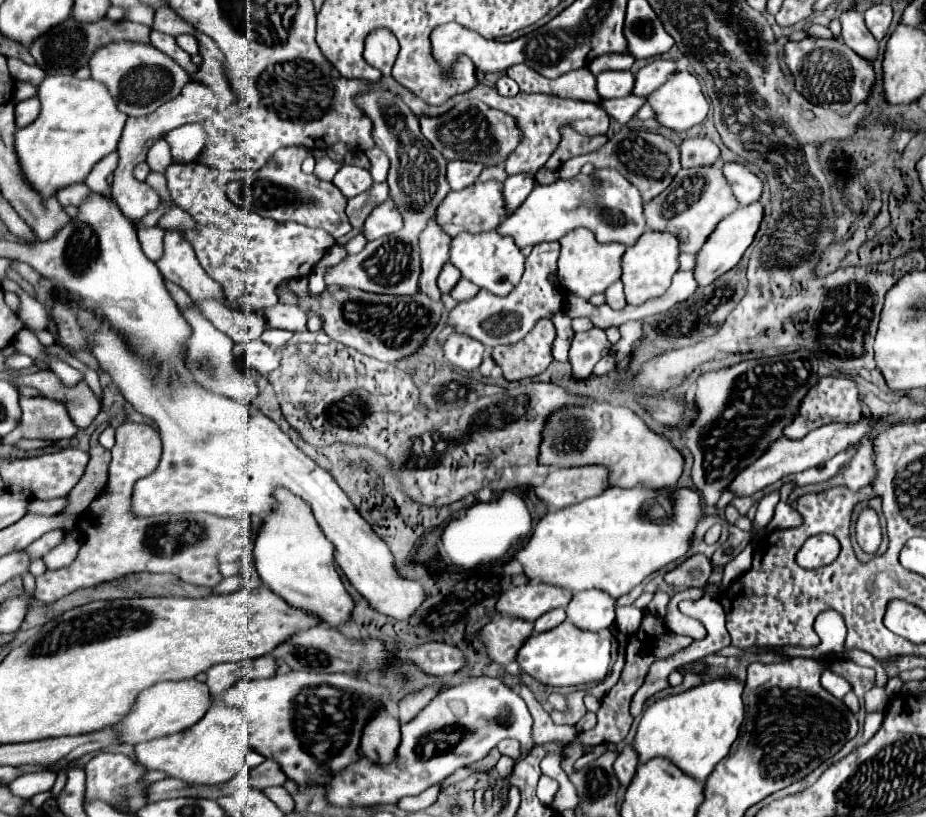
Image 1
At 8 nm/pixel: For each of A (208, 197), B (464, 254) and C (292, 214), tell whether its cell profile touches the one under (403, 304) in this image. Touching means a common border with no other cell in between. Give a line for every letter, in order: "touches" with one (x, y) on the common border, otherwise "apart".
A: touches (290, 279)
B: apart
C: apart

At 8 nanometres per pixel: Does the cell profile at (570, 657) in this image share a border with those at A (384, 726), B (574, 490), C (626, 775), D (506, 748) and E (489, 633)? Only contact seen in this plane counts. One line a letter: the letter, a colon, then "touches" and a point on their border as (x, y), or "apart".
A: apart
B: apart
C: apart
D: apart
E: touches (522, 644)

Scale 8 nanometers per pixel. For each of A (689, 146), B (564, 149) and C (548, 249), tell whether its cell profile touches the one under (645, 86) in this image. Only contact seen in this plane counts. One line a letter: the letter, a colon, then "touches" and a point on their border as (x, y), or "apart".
A: apart
B: apart
C: apart

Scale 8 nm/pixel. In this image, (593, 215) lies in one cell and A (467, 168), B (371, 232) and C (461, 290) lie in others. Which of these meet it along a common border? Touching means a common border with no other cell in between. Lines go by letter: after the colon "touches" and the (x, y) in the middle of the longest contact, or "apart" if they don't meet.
A: apart
B: apart
C: apart

